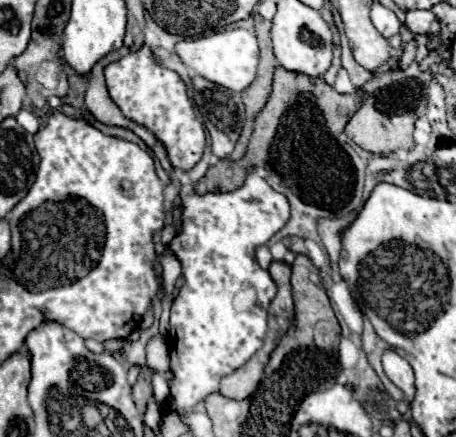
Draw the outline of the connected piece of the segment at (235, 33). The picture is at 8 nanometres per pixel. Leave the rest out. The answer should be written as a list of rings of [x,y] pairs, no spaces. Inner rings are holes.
[[[250,22],[248,27],[248,24],[243,23],[242,28],[226,27],[220,32],[214,32],[212,36],[182,40],[176,44],[176,54],[198,76],[218,86],[224,86],[232,92],[242,92],[244,88],[248,88],[248,84],[252,84],[256,76],[256,66],[258,66],[258,42],[254,25]]]

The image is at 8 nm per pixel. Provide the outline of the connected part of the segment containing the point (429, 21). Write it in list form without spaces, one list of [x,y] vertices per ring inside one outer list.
[[[412,10],[406,12],[406,26],[412,30],[412,34],[430,36],[436,26],[436,16],[430,10]]]

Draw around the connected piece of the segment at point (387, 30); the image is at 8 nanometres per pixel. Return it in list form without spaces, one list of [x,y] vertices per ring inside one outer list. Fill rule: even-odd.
[[[374,4],[372,12],[370,12],[370,20],[374,24],[374,28],[384,36],[384,38],[392,38],[394,34],[398,34],[400,30],[400,20],[396,18],[396,14],[388,8],[384,8],[382,4]]]

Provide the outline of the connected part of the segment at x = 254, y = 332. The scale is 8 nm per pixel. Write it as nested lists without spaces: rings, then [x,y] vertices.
[[[250,170],[244,186],[234,192],[216,194],[194,194],[194,188],[182,186],[180,198],[184,204],[182,230],[172,240],[176,256],[182,260],[184,286],[172,302],[170,328],[176,332],[176,356],[170,360],[174,380],[170,382],[170,392],[174,404],[170,406],[178,414],[192,412],[192,408],[202,402],[208,394],[218,392],[218,382],[222,376],[232,374],[236,368],[246,364],[252,354],[262,346],[266,334],[266,310],[270,300],[276,296],[277,286],[270,274],[258,266],[254,258],[256,246],[266,244],[290,218],[288,198],[276,192],[256,170]]]

